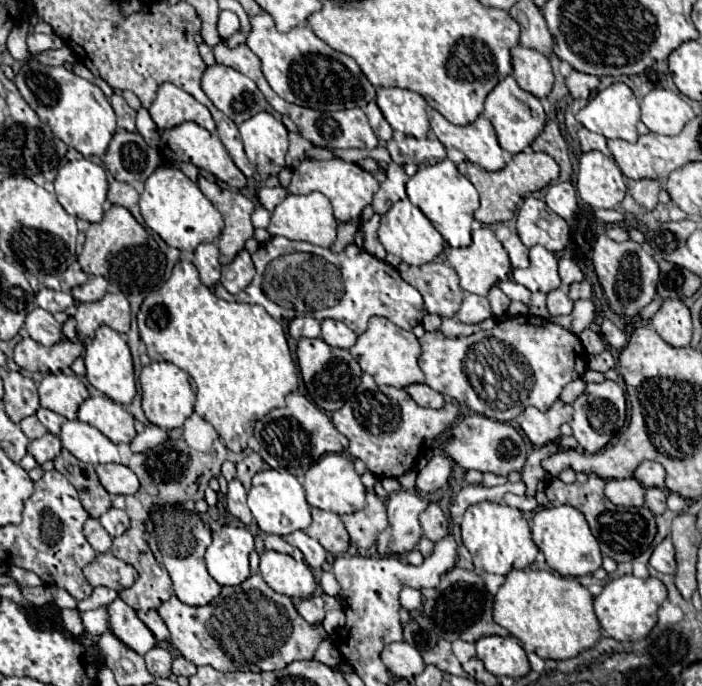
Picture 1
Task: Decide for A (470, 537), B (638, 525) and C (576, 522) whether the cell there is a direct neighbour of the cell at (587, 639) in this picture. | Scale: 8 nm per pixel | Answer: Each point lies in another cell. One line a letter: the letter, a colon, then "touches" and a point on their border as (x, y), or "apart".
A: touches (518, 568)
B: apart
C: touches (566, 576)

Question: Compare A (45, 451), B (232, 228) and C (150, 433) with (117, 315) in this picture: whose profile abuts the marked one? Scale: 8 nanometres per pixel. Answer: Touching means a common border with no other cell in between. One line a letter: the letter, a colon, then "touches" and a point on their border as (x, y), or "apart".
A: apart
B: apart
C: apart

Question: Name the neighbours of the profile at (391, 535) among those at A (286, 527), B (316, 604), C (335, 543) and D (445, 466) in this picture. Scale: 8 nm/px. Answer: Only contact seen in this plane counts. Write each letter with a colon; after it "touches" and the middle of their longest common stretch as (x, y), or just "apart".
A: apart
B: apart
C: apart
D: touches (423, 493)

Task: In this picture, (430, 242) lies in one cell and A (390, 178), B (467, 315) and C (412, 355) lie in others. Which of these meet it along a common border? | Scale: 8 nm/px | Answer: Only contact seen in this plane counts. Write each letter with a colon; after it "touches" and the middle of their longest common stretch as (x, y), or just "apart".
A: touches (392, 204)
B: apart
C: apart

